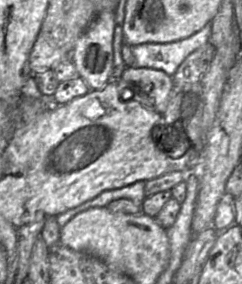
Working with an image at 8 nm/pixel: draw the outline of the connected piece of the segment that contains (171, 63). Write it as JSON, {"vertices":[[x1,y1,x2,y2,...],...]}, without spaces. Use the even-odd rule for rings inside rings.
{"vertices":[[210,24,192,36,170,43,143,43,132,47,134,67,161,70,173,76,188,55,205,45,210,38]]}

